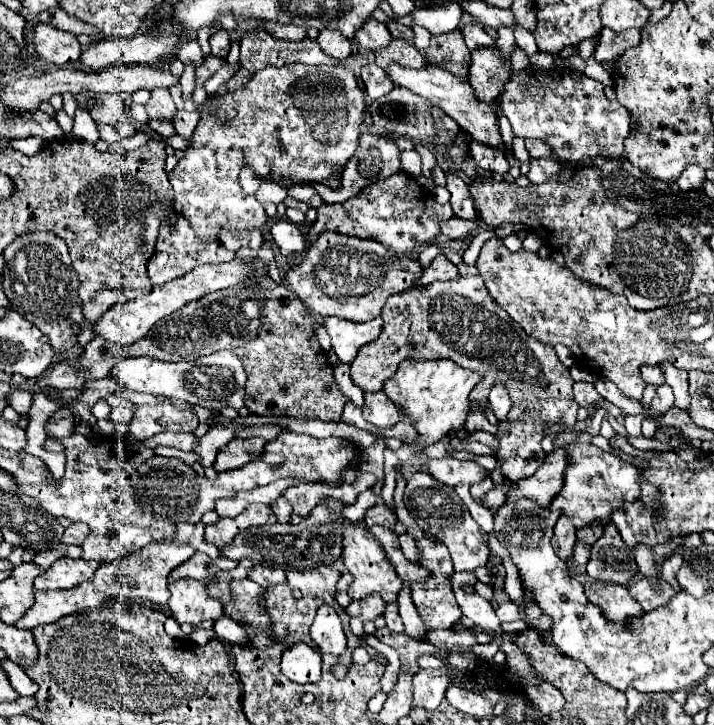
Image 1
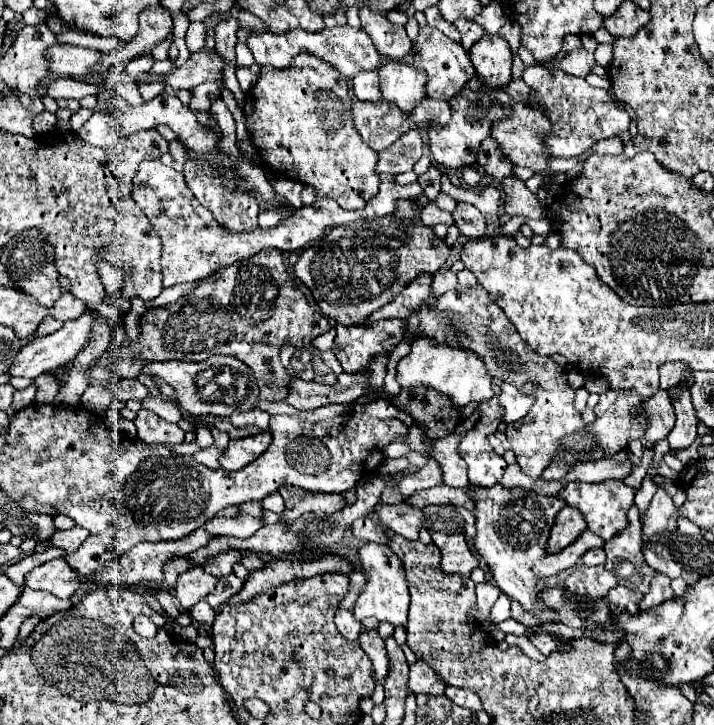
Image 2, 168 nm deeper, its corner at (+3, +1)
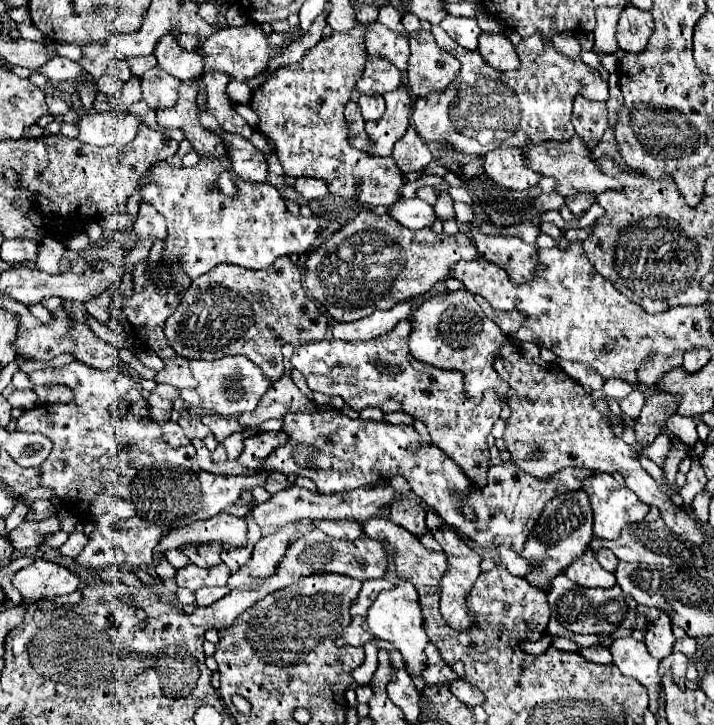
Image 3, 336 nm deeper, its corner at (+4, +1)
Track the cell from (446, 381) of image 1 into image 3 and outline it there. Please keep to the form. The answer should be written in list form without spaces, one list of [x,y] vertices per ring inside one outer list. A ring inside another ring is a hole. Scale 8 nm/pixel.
[[[467,290],[433,296],[413,312],[413,320],[415,322],[409,336],[409,348],[417,360],[441,370],[459,370],[463,374],[465,396],[475,404],[483,400],[483,392],[489,388],[497,394],[497,388],[505,381],[501,381],[493,370],[493,360],[507,336],[493,320],[483,314],[475,298],[467,294]]]

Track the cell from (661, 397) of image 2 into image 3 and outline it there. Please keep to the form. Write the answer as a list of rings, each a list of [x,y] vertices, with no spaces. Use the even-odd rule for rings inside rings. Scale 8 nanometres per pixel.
[[[673,414],[673,416],[667,420],[665,426],[667,426],[667,430],[669,430],[671,434],[675,434],[677,438],[681,438],[687,446],[693,446],[693,444],[697,442],[697,430],[695,430],[693,418]]]

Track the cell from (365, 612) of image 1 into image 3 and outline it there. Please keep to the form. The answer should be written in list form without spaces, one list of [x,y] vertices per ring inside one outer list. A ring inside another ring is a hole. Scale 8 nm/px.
[[[353,616],[351,624],[345,628],[343,632],[343,640],[351,646],[363,646],[365,642],[369,642],[373,636],[363,628],[363,618],[361,616]]]

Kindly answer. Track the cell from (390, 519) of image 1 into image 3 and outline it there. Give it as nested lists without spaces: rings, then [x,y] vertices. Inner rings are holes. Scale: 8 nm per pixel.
[[[395,498],[389,504],[389,520],[393,524],[403,526],[405,530],[409,530],[415,536],[423,536],[427,532],[425,526],[425,510],[421,508],[419,500],[411,500],[411,498]]]

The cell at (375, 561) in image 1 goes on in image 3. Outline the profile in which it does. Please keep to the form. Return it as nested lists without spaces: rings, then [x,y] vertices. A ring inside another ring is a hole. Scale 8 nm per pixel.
[[[397,580],[397,586],[389,592],[381,592],[375,602],[371,604],[367,618],[365,618],[365,628],[379,640],[389,640],[401,654],[407,666],[407,672],[411,676],[419,676],[423,670],[423,660],[425,660],[425,646],[429,644],[429,638],[423,630],[423,614],[419,610],[419,598],[415,586],[407,580]]]

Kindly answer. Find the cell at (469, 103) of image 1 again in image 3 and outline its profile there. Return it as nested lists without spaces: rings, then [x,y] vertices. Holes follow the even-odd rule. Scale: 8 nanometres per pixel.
[[[575,134],[571,140],[567,142],[541,142],[541,144],[531,144],[531,146],[523,146],[523,158],[527,162],[527,166],[543,176],[551,176],[555,178],[557,186],[555,192],[561,196],[575,196],[577,192],[589,192],[589,194],[601,194],[603,190],[613,190],[619,188],[619,182],[615,182],[613,178],[607,178],[605,174],[599,172],[599,168],[595,166],[595,162],[589,158],[589,148],[583,146],[583,140]]]

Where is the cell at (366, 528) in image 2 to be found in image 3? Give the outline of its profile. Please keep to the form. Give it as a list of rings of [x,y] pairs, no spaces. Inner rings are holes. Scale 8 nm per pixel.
[[[331,520],[331,522],[313,522],[313,526],[327,536],[343,538],[343,540],[357,540],[363,536],[363,528],[355,520]]]

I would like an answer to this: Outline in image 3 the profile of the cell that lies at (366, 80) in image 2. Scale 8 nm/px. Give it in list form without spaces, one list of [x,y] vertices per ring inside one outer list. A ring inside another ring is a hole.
[[[361,94],[357,102],[361,106],[361,114],[363,114],[365,120],[379,120],[383,116],[383,110],[385,110],[383,96],[367,96],[367,94]]]

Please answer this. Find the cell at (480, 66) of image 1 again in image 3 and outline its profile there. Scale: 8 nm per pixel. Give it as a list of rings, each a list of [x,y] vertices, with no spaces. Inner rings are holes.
[[[481,34],[479,36],[479,54],[495,70],[517,70],[519,60],[511,40],[505,34]]]

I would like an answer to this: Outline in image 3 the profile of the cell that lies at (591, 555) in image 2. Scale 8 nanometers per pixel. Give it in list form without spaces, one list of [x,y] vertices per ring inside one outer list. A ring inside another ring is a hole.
[[[599,548],[599,550],[595,550],[595,556],[597,556],[597,560],[599,560],[609,572],[615,570],[615,566],[617,566],[617,558],[615,558],[615,554],[613,554],[611,550]]]

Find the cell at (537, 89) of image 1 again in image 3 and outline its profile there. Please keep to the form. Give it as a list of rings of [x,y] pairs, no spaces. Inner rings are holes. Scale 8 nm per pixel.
[[[575,96],[573,102],[573,116],[571,122],[575,126],[575,132],[581,136],[581,140],[587,146],[595,146],[601,142],[605,130],[607,130],[607,114],[605,114],[605,102],[587,100],[585,96]]]

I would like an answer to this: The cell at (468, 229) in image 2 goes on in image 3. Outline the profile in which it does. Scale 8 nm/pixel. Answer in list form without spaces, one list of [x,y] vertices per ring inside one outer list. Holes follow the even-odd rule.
[[[469,224],[473,232],[471,238],[483,258],[503,266],[513,282],[525,282],[531,278],[531,270],[537,264],[537,250],[535,246],[523,242],[521,238],[499,238],[499,236],[485,236],[479,234],[473,224]]]

